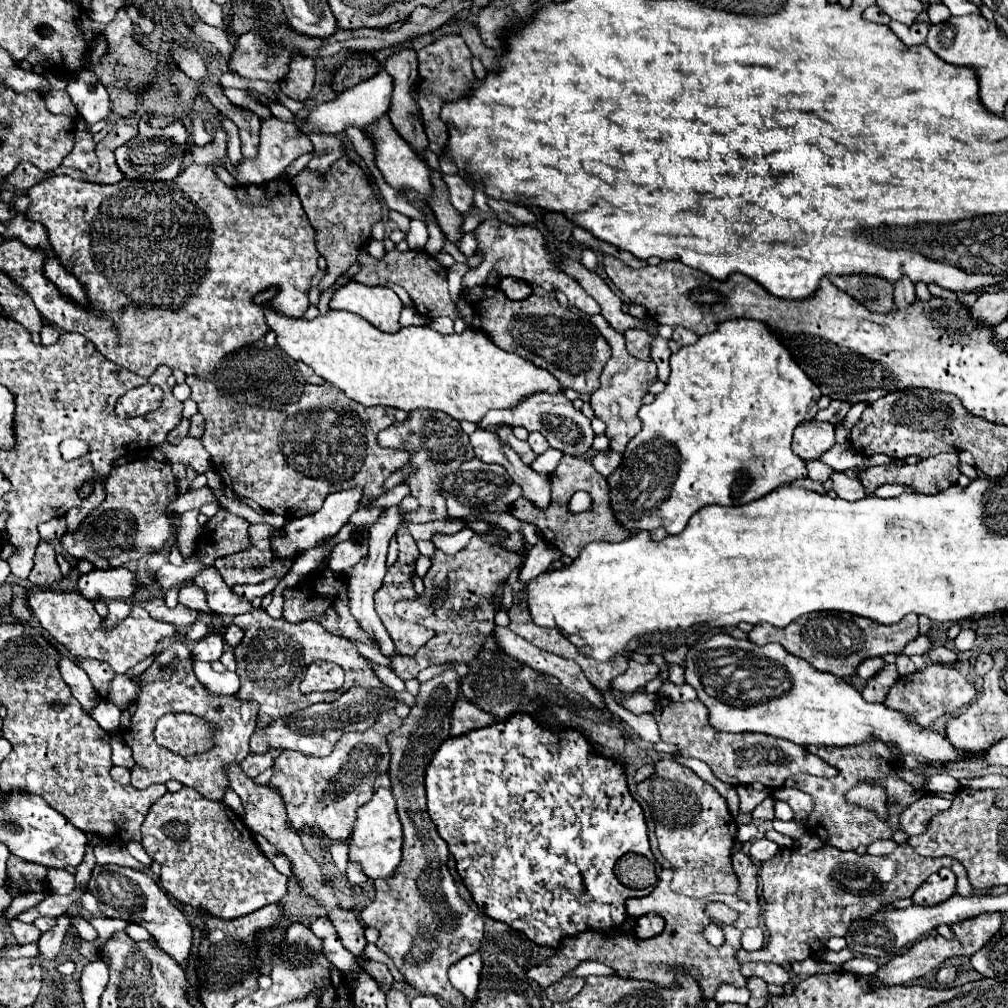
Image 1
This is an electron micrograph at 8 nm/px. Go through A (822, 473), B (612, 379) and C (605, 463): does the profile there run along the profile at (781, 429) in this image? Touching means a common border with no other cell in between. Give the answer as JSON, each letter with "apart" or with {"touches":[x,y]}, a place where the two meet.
{"A":{"touches":[806,468]},"B":{"touches":[639,429]},"C":{"touches":[617,469]}}

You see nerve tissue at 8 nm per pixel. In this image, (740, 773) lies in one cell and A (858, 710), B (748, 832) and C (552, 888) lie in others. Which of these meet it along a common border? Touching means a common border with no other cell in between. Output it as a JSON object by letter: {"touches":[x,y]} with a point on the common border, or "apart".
{"A":{"touches":[745,731]},"B":"apart","C":"apart"}

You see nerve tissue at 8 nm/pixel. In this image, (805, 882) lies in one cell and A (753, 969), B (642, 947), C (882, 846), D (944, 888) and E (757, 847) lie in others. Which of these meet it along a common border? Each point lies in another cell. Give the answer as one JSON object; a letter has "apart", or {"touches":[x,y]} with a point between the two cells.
{"A":{"touches":[764,961]},"B":{"touches":[759,880]},"C":{"touches":[882,854]},"D":{"touches":[933,873]},"E":{"touches":[771,857]}}

